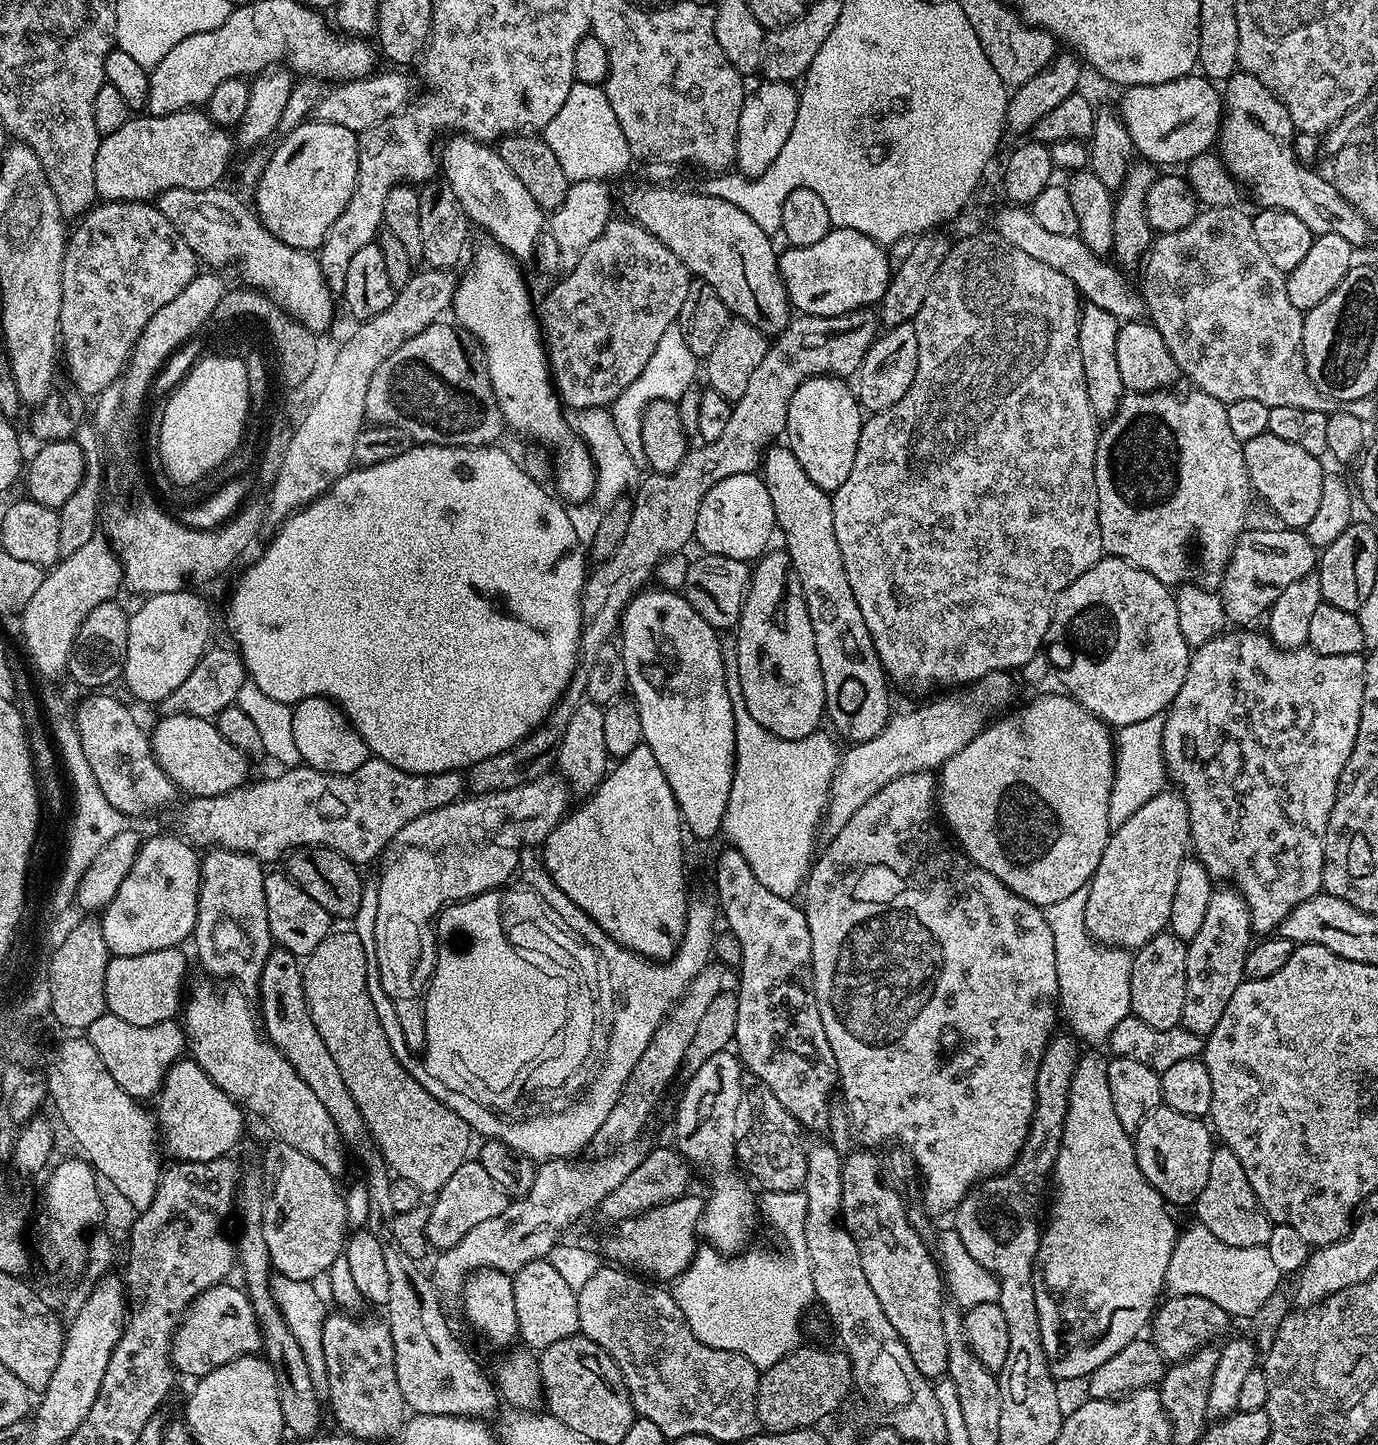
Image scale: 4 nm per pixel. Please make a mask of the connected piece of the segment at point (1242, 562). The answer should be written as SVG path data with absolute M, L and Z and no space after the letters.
M1283 526L1245 530L1232 547L1232 556L1218 589L1225 621L1232 626L1252 626L1298 578L1313 575L1318 563L1318 552L1300 530Z

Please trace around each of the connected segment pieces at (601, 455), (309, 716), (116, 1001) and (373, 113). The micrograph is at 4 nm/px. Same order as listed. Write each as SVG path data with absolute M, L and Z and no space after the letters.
M588 407L581 409L577 416L578 420L575 420L574 426L591 454L592 464L596 468L596 482L590 499L571 505L568 508L568 517L570 526L573 527L581 542L589 542L596 535L602 516L608 512L608 508L639 483L640 469L634 466L630 454L622 445L622 438L619 437L618 426L614 423L611 409Z
M311 696L300 701L292 710L294 718L294 746L298 746L301 761L319 772L333 772L345 776L358 770L370 759L366 742L358 730L348 723L347 716L339 704L327 696Z
M175 947L137 956L112 956L106 966L107 1011L134 1026L154 1026L163 1020L173 1019L181 1011L189 979L188 960L180 951Z
M388 70L392 72L377 71L371 76L364 76L361 80L346 80L337 83L330 92L325 91L315 106L315 119L333 124L346 126L346 130L357 134L370 130L378 122L391 116L398 116L408 107L413 99L412 80L403 76L403 71Z

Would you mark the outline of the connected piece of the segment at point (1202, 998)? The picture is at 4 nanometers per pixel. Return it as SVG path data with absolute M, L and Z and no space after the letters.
M1217 887L1210 898L1210 906L1206 906L1206 918L1202 921L1198 934L1187 941L1186 1002L1182 1002L1179 1027L1207 1038L1214 1026L1218 1026L1218 1021L1230 1002L1230 994L1234 994L1234 990L1238 990L1246 978L1244 963L1253 943L1250 910L1243 898L1235 887Z

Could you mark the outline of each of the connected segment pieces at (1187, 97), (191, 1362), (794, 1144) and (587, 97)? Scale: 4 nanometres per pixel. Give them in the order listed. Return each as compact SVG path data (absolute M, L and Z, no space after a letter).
M1189 74L1161 84L1133 84L1123 89L1124 97L1118 105L1118 113L1129 131L1133 146L1145 161L1153 165L1187 165L1198 154L1209 151L1220 135L1220 121L1224 114L1222 92L1213 81L1203 74Z
M225 1282L206 1290L188 1307L172 1339L172 1366L181 1377L199 1378L218 1366L226 1366L226 1362L255 1356L261 1348L258 1318L247 1291L240 1286L235 1288L232 1282Z
M753 1072L740 1077L738 1110L734 1110L734 1142L739 1167L744 1167L764 1192L799 1192L806 1182L808 1148L802 1137L800 1123L789 1114L786 1106L774 1098Z
M573 83L566 102L554 118L542 130L542 139L554 150L562 171L570 182L577 180L607 181L608 176L620 176L631 164L634 157L614 118L614 106L610 106L608 96L599 84Z

